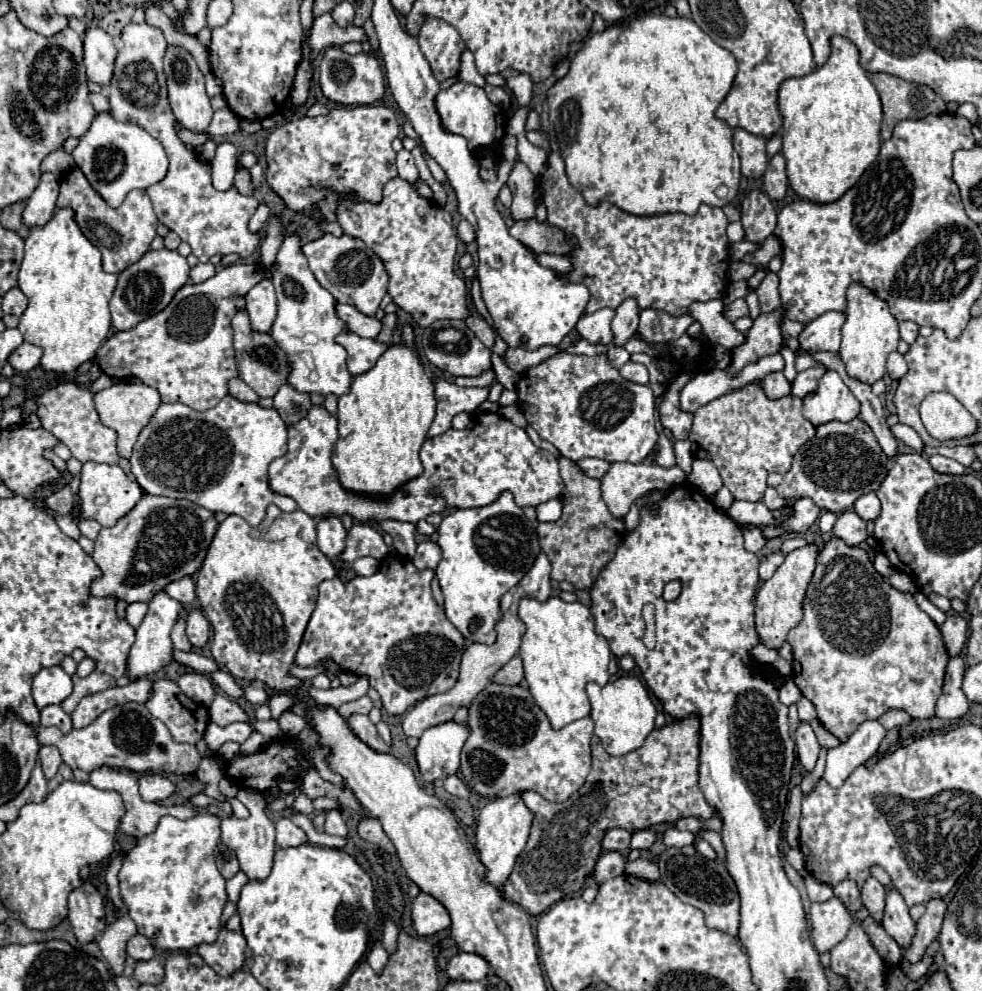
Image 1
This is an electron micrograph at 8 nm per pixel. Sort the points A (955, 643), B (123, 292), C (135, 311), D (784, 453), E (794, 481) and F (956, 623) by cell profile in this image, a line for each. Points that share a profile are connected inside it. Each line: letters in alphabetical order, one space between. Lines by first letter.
A F
B C
D
E

